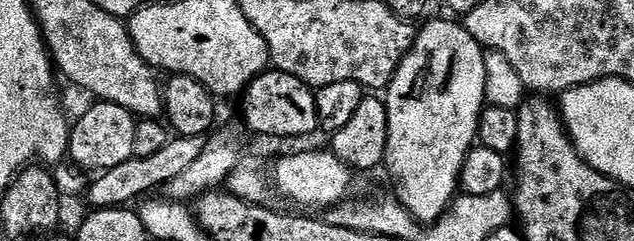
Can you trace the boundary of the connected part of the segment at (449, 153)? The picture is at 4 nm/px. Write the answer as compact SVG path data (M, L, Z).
M427 20L423 29L417 30L414 46L394 72L394 77L384 90L388 111L388 147L384 169L394 180L393 192L403 207L413 215L419 225L432 225L453 206L460 189L464 159L476 144L478 120L486 105L486 53L482 45L468 35L465 24L454 21Z

